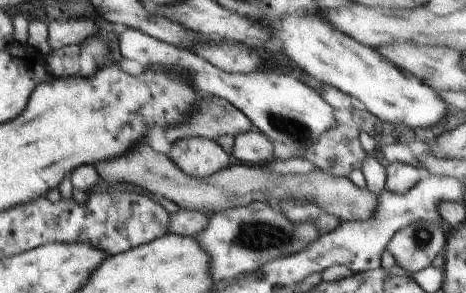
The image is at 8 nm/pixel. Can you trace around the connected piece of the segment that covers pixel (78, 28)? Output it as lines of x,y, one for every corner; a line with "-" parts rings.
66,17
63,22
53,21
48,24
47,43
52,50
67,46
67,44
80,44
85,38
95,34
97,30
92,19
73,19

